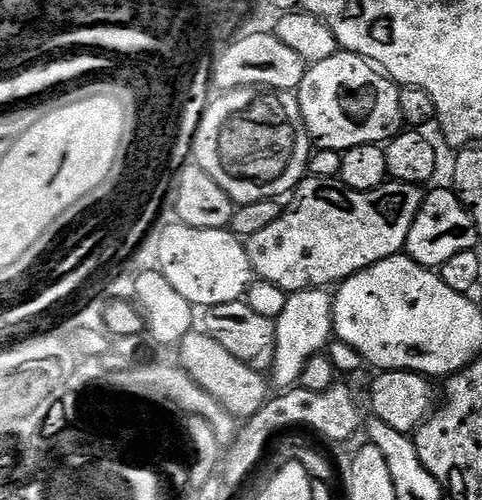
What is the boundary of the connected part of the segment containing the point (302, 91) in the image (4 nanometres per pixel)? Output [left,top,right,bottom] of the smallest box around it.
[295,49,405,152]

